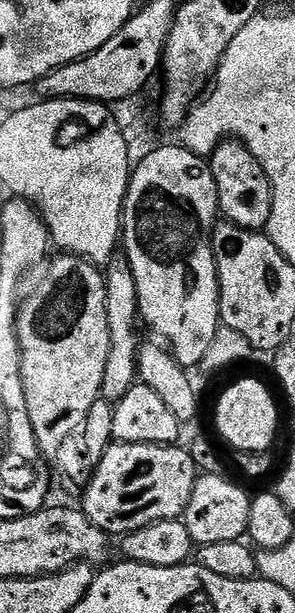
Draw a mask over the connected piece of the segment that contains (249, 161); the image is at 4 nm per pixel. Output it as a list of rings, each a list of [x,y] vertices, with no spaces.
[[[225,140],[210,155],[214,184],[218,184],[221,215],[244,230],[263,231],[274,218],[272,185],[258,160],[242,142]]]

